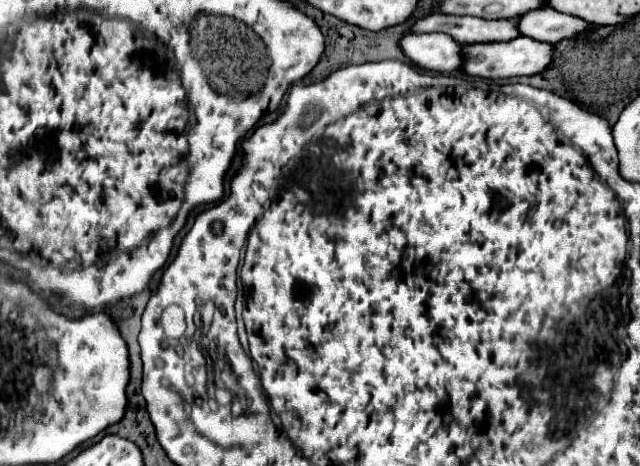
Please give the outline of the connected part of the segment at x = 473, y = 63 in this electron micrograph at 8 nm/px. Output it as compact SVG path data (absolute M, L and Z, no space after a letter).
M518 37L502 43L484 43L484 45L466 45L464 47L464 71L468 75L484 79L510 79L510 77L530 77L542 73L550 67L554 59L554 47L530 37Z

